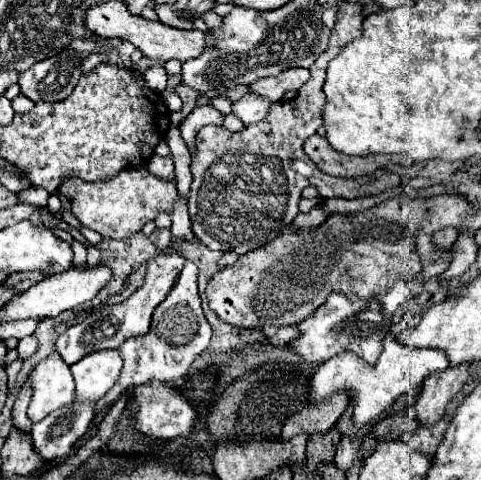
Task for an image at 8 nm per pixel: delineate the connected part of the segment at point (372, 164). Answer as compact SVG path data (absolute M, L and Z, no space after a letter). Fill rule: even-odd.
M312 134L304 142L304 152L308 158L324 172L330 176L340 176L340 178L354 178L356 176L366 176L372 174L374 168L382 168L384 162L398 162L406 166L406 156L388 156L388 154L376 154L376 156L346 156L338 150L334 150L324 136Z

